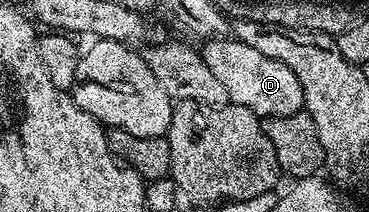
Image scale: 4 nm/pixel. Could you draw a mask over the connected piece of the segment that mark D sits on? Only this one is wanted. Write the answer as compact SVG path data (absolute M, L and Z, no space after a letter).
M231 36L218 37L207 42L202 49L206 67L226 87L226 95L233 105L246 107L257 117L281 117L294 115L304 109L302 85L298 83L298 75L286 67L278 59L270 59L262 55L262 51L254 51L244 41L237 41Z

